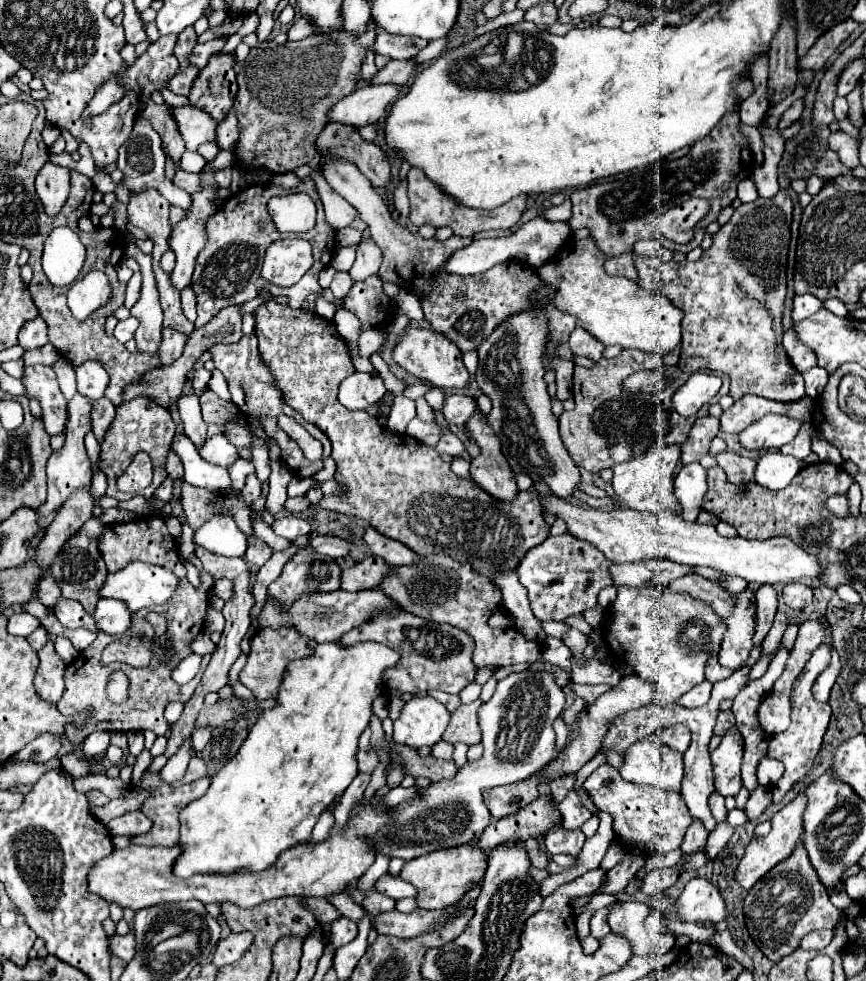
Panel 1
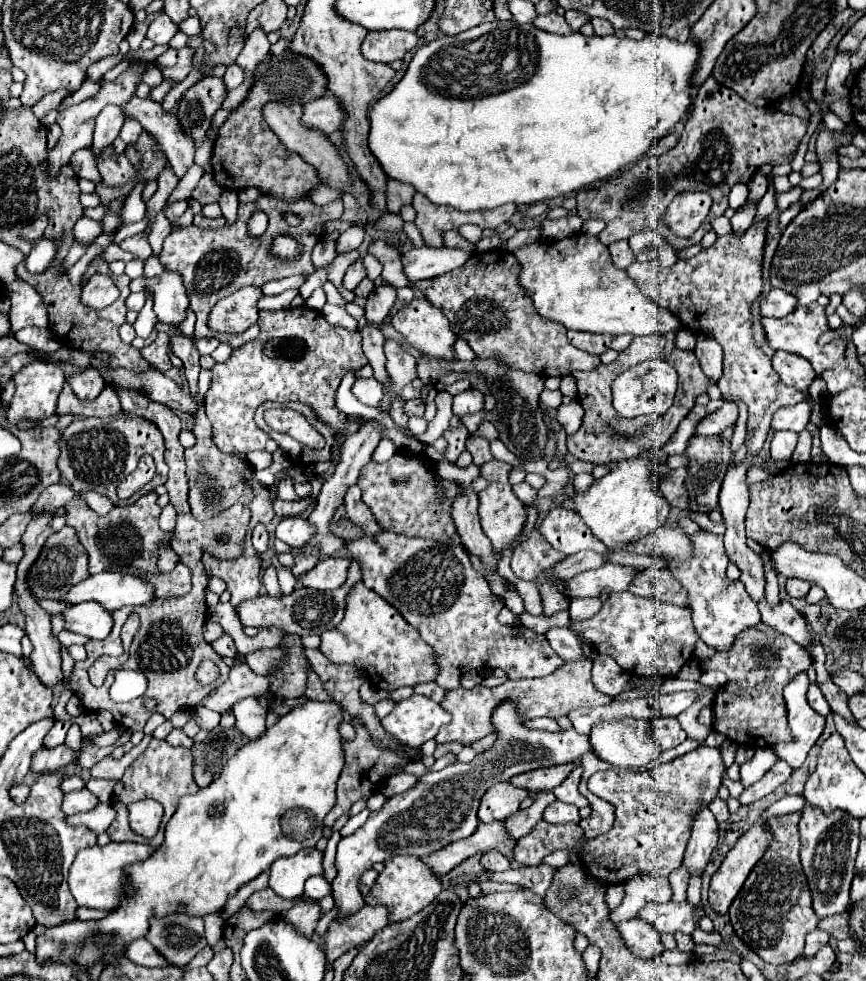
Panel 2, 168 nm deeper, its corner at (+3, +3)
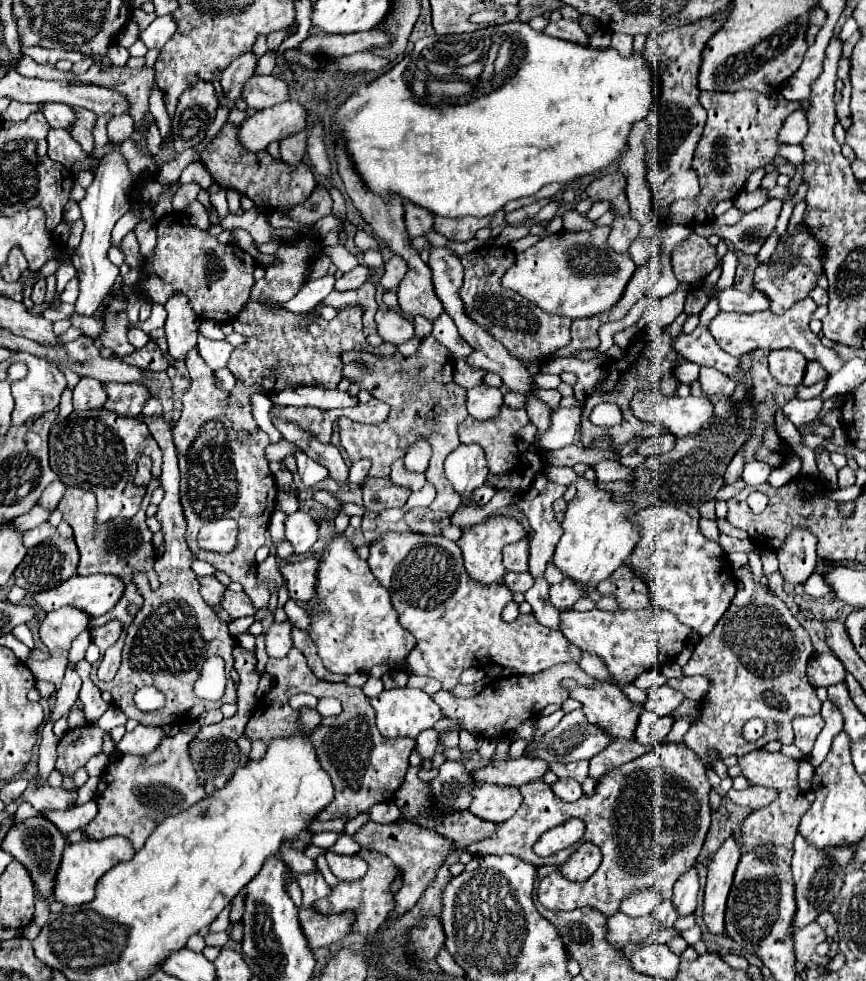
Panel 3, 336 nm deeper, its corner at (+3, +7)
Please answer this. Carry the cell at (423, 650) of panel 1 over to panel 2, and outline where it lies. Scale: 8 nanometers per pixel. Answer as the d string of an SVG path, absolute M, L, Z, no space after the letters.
M358 581L346 595L344 619L334 629L324 631L320 651L336 665L346 663L366 671L372 685L384 691L394 691L404 685L414 687L418 683L434 681L438 675L438 667L432 663L434 651L430 651L430 645L422 641L418 631L410 627L394 607L378 593L364 587L364 581Z

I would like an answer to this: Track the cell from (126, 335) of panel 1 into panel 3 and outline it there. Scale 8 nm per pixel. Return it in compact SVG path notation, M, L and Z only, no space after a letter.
M132 327L130 331L128 331L128 341L136 347L136 349L140 349L140 347L144 347L150 339L148 339L148 335L142 331L142 329L138 329L138 327Z

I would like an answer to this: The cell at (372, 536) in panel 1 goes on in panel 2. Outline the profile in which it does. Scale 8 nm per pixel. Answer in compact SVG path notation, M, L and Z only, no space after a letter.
M352 485L348 487L346 495L344 495L344 507L346 507L346 513L348 517L366 531L366 535L374 535L378 531L382 531L372 515L372 511L366 507L366 503L362 501L360 497L360 487L358 485Z

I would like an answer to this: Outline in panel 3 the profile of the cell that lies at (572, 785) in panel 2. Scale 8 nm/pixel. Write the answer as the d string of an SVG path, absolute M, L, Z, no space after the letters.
M578 761L578 763L552 763L550 769L558 775L558 779L574 779L578 783L584 783L588 777L588 761Z

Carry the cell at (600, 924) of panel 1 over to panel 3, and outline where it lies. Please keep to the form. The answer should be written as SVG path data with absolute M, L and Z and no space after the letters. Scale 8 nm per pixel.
M644 887L644 889L638 889L632 895L624 897L620 911L630 917L640 917L646 913L652 913L652 907L658 905L660 901L662 901L662 897L658 895L658 891L654 887Z

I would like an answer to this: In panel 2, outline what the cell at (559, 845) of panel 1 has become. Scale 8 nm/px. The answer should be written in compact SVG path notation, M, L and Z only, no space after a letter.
M556 799L554 803L550 803L544 811L544 819L550 823L564 823L564 821L580 821L578 815L578 807L564 803L560 799Z

